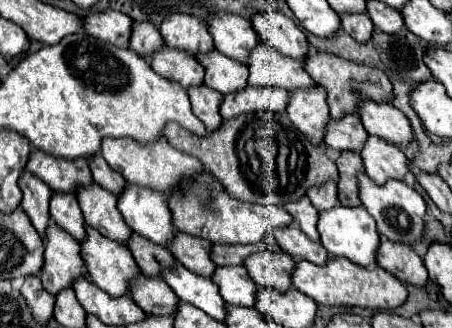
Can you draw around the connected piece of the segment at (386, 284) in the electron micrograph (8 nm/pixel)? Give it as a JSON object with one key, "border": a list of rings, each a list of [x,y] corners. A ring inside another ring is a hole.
{"border":[[[328,257],[324,265],[316,265],[310,261],[298,261],[290,275],[292,287],[312,297],[322,305],[348,305],[348,307],[372,307],[382,311],[392,311],[402,305],[408,297],[406,285],[400,283],[394,275],[378,265],[360,267],[346,257]]]}

